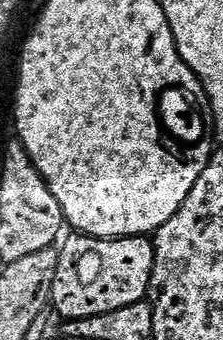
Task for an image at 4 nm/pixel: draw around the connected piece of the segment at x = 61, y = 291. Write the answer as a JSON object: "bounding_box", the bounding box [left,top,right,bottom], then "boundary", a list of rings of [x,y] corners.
{"bounding_box":[50,234,156,321],"boundary":[[[72,234],[65,242],[64,248],[59,249],[59,253],[60,261],[52,279],[50,308],[60,315],[61,321],[110,314],[110,310],[122,310],[122,306],[139,304],[149,295],[156,250],[148,236],[121,236],[118,240],[97,240],[94,236]]]}

